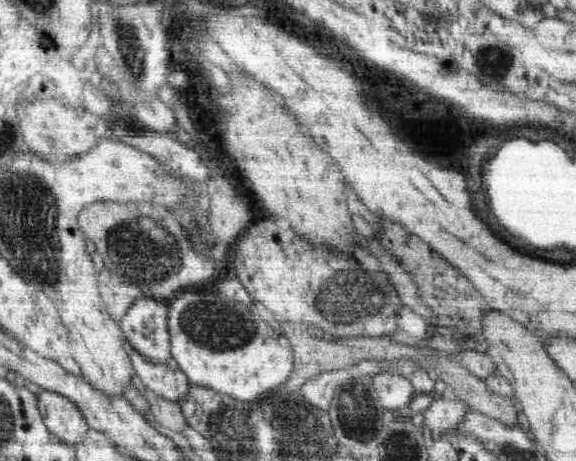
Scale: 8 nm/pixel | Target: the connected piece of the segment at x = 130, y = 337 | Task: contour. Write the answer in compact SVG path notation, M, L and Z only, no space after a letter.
M144 294L132 303L118 323L123 338L136 352L155 363L164 363L171 357L167 315L166 304Z

